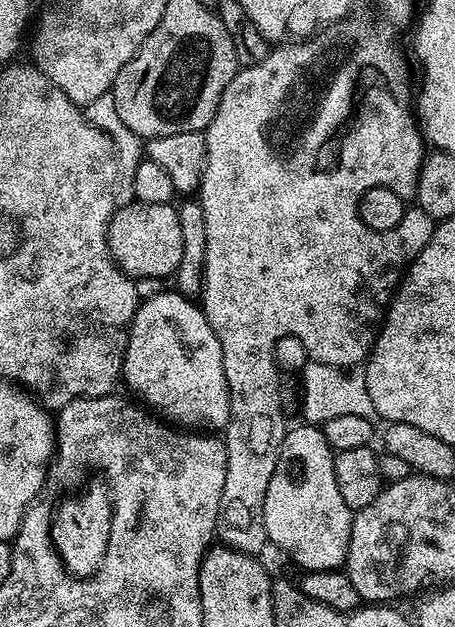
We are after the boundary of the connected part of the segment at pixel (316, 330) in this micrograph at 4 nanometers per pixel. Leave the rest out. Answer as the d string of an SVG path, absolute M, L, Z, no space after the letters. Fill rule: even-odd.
M344 19L328 24L322 31L306 39L280 44L272 48L261 63L240 68L229 83L229 87L225 87L215 118L209 122L205 130L207 162L203 168L203 182L197 190L197 200L204 209L206 234L201 308L217 339L220 340L225 379L228 381L228 395L231 396L231 414L225 428L227 447L225 491L221 491L217 537L222 544L228 545L231 549L252 555L262 554L262 549L268 548L269 545L263 518L265 491L269 491L269 479L273 479L273 467L277 467L277 455L281 451L281 443L289 428L288 422L283 422L283 405L279 402L281 373L275 363L275 345L283 337L296 337L301 339L301 343L305 343L309 351L315 352L316 349L317 352L323 353L326 349L335 349L333 361L338 366L355 367L366 362L403 274L411 262L417 259L425 243L429 243L436 227L436 222L432 221L430 215L422 211L404 212L401 223L397 223L393 231L378 233L365 227L365 223L361 223L358 204L361 195L369 191L369 187L378 185L389 187L389 191L393 191L398 197L414 198L419 168L422 167L425 156L425 138L414 120L407 121L407 113L403 110L402 103L395 98L394 91L387 86L387 81L383 78L383 73L399 73L403 69L403 57L399 54L398 47L391 42L390 31L366 29L361 22L351 20Z

